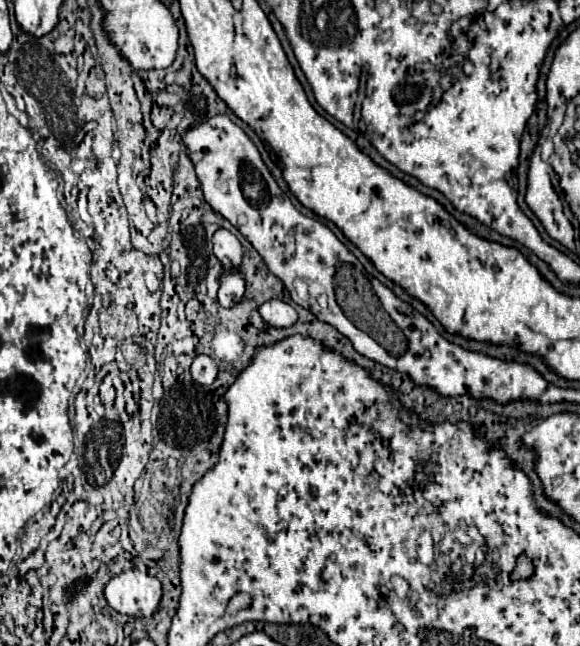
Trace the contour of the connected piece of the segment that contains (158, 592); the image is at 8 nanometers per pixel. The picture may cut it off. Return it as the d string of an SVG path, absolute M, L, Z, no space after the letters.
M138 569L112 577L104 589L104 597L112 609L122 615L150 617L162 599L162 583Z

